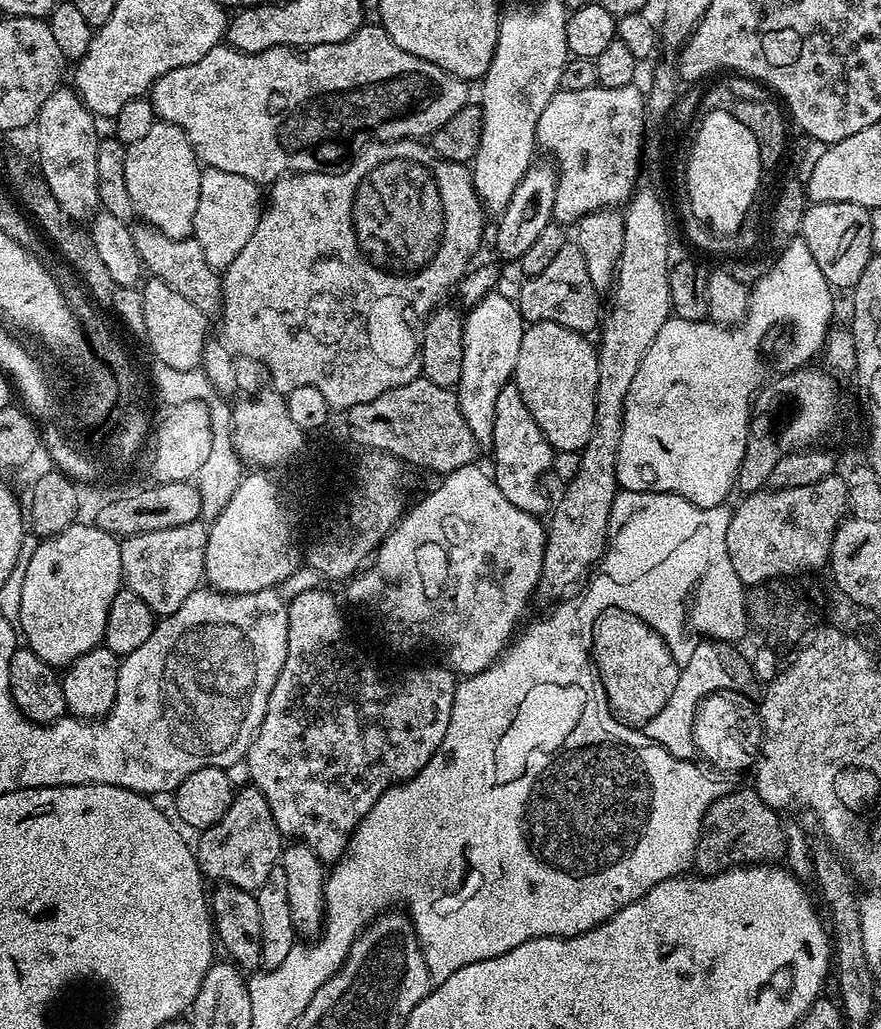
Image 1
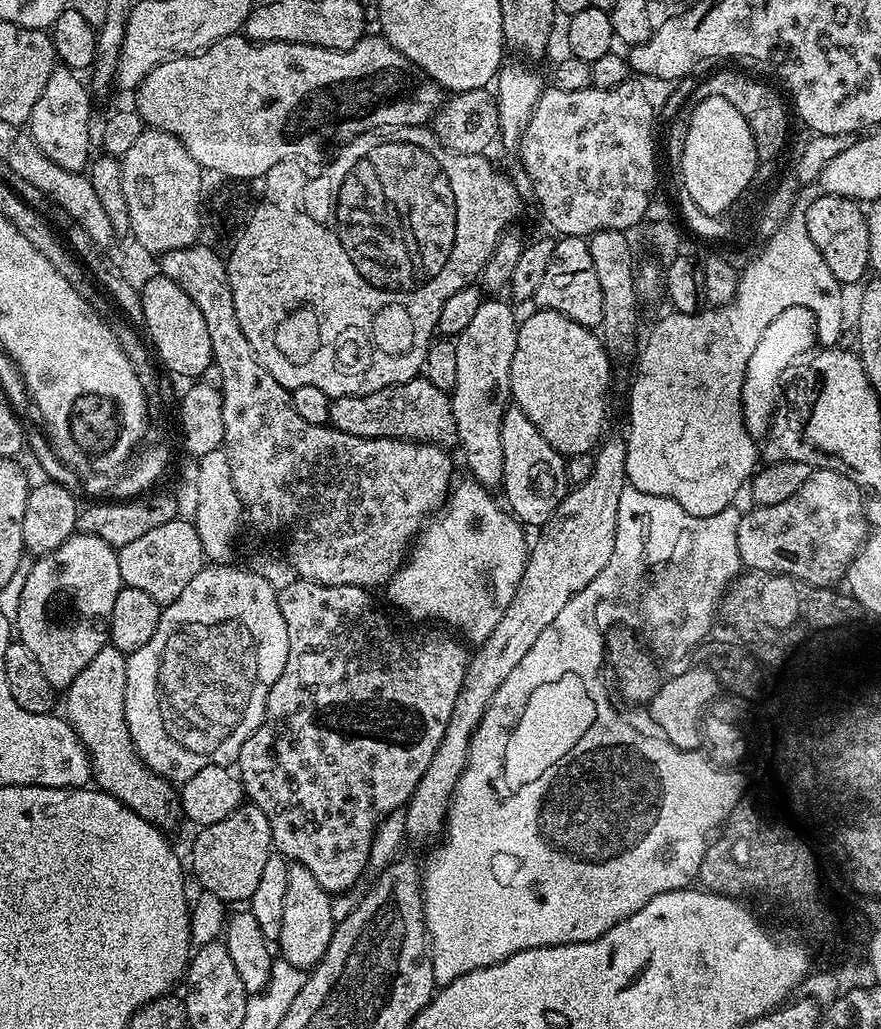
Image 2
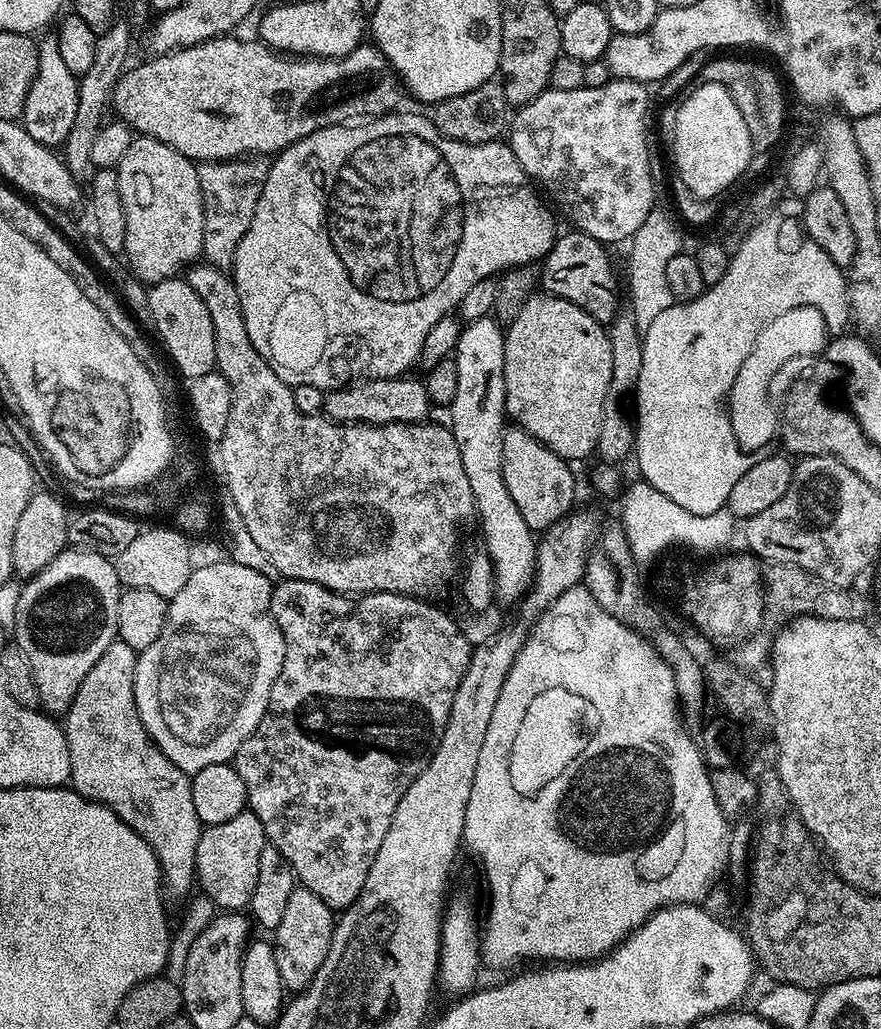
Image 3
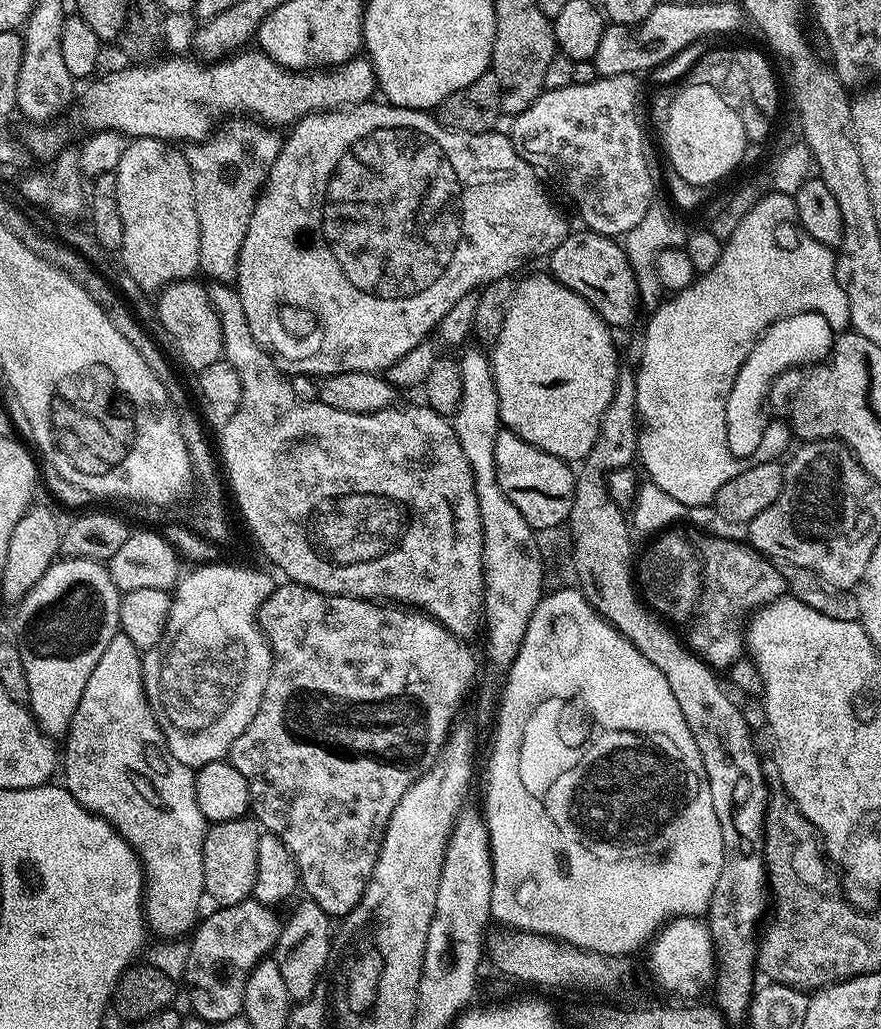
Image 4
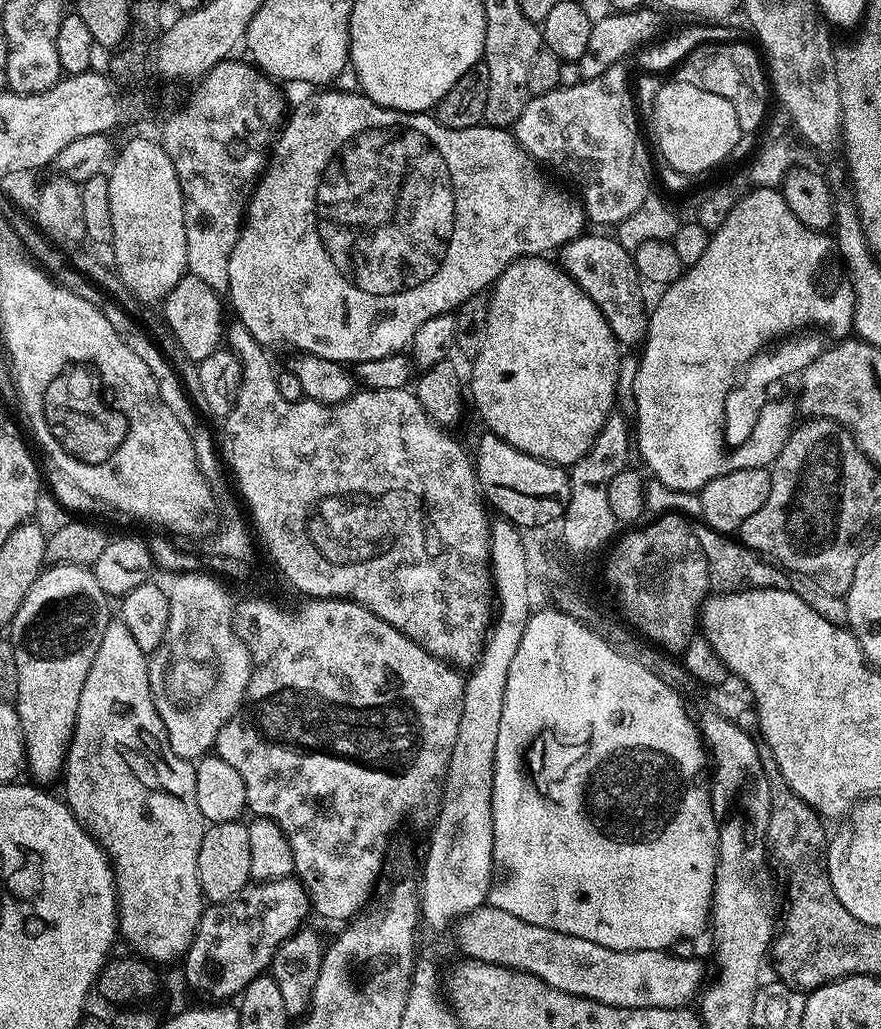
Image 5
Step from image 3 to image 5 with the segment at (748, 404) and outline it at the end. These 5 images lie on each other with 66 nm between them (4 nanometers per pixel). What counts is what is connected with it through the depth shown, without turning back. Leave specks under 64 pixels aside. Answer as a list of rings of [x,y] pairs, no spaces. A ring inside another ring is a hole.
[[[804,330],[787,335],[773,348],[766,348],[756,353],[747,366],[738,385],[735,385],[724,398],[724,443],[730,448],[747,445],[750,434],[758,422],[762,406],[768,402],[767,387],[790,375],[803,373],[810,362],[817,359],[824,349],[824,342],[814,330]]]

